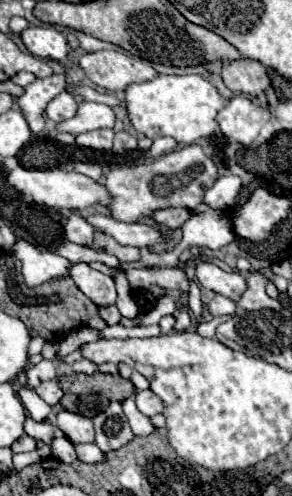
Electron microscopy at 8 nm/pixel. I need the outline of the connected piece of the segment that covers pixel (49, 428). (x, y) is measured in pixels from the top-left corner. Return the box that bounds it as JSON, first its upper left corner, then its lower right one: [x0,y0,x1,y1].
[24,417,64,445]

